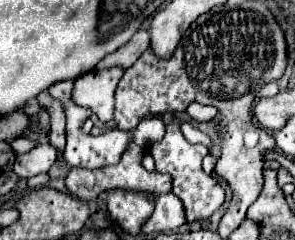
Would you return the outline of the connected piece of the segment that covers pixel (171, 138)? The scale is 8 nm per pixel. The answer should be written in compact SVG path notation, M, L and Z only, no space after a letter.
M173 123L167 125L165 139L149 147L151 155L155 159L157 171L159 173L169 173L173 177L173 193L183 201L189 223L199 221L199 219L207 219L223 203L223 189L221 189L221 185L217 183L217 179L213 175L207 175L201 169L201 159L209 151L205 146L186 145L186 139L181 132L175 132L173 129L177 129L177 125L173 125Z

